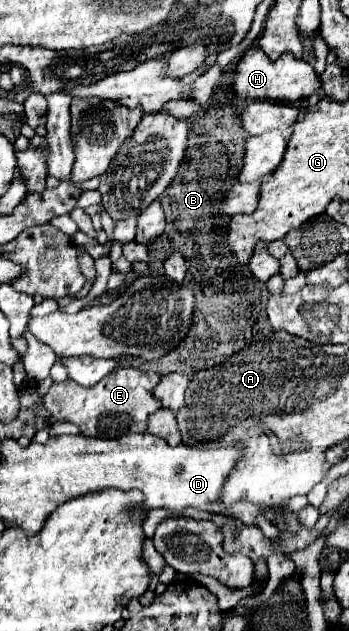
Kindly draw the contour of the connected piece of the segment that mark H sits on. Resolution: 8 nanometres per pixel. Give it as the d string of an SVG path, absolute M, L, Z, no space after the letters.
M252 48L244 52L242 60L238 62L232 78L232 88L242 100L296 102L320 90L320 82L314 78L314 68L304 60L296 60L292 54L284 54L276 62L272 62L260 48Z

